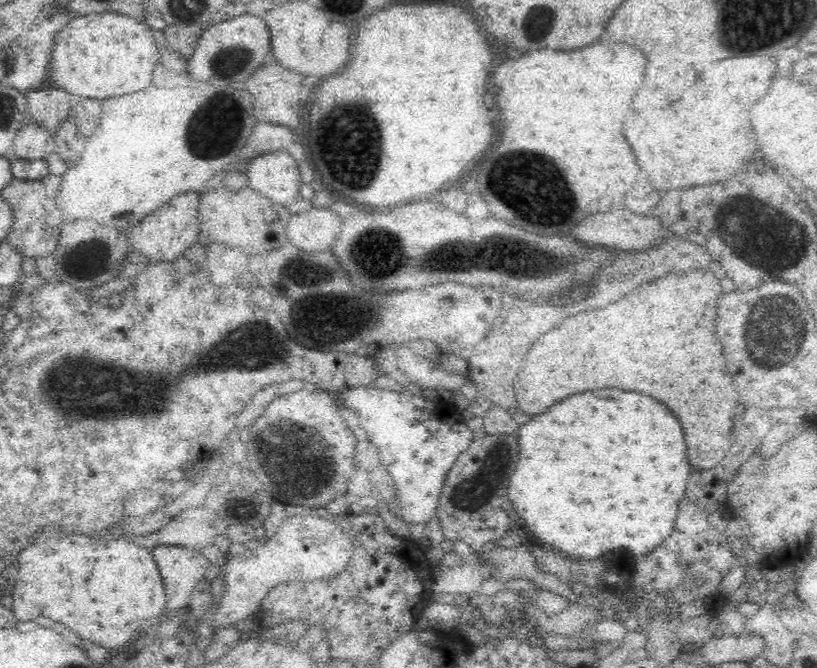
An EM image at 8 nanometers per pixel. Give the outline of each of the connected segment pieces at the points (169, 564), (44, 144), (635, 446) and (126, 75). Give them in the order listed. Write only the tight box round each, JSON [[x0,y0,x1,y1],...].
[[152,546,209,616],[10,120,55,159],[507,390,690,560],[46,12,161,98]]

